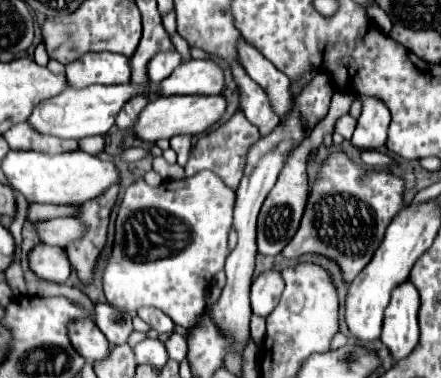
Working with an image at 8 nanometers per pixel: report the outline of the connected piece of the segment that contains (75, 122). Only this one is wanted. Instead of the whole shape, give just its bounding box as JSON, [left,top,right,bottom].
[31,84,161,138]

